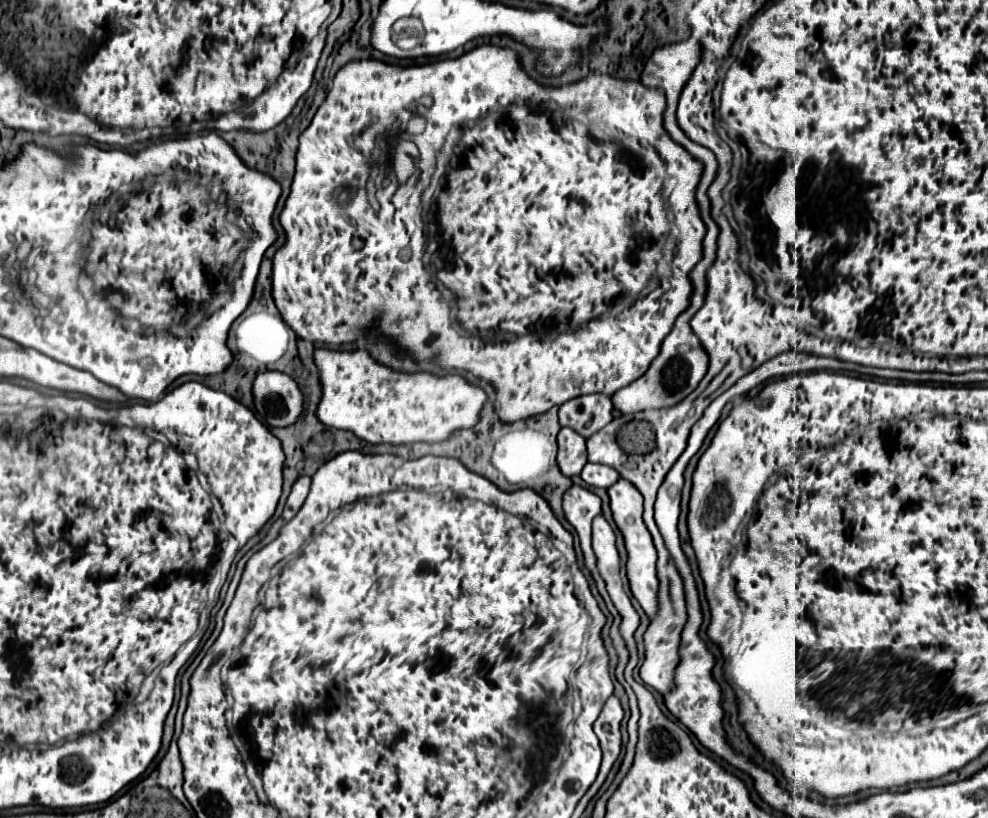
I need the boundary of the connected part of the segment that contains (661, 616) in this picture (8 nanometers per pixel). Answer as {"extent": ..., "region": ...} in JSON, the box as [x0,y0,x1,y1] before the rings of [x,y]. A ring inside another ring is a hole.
{"extent":[641,598,679,694],"region":[[[665,598],[665,606],[657,602],[657,614],[645,632],[645,662],[641,666],[643,682],[661,694],[669,692],[669,686],[673,686],[673,674],[679,662],[675,634],[671,630],[673,624],[671,604],[669,598]]]}

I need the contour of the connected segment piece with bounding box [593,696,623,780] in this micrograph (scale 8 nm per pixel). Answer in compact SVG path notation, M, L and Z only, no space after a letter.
M611 696L599 718L593 724L593 730L601 742L601 750L603 750L603 762L601 762L601 770L597 780L605 780L613 762L617 760L619 752L621 752L621 730L619 730L619 722L623 718L623 708L617 700L617 696Z

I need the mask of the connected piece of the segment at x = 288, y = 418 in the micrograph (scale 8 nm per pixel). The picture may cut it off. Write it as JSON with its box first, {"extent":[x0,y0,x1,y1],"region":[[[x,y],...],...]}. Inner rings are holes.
{"extent":[253,372,303,428],"region":[[[263,372],[253,384],[255,410],[269,424],[285,428],[303,412],[303,394],[297,382],[283,372]]]}

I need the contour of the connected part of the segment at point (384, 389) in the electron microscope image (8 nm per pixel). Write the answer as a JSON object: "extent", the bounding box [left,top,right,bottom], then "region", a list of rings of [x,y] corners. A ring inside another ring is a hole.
{"extent":[315,348,487,444],"region":[[[317,348],[315,364],[323,384],[323,398],[317,416],[325,426],[349,430],[371,444],[411,444],[411,442],[443,442],[451,432],[471,428],[479,420],[479,412],[487,400],[481,388],[471,386],[461,376],[437,378],[431,374],[403,374],[371,360],[369,354],[339,354],[335,350]],[[339,356],[355,358],[347,364]]]}

